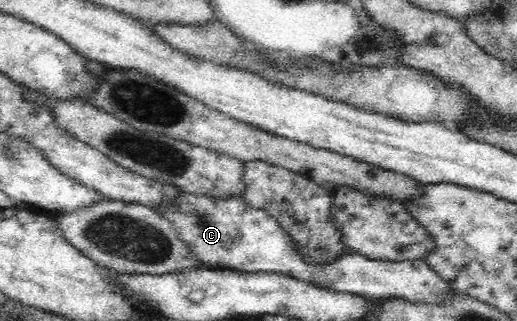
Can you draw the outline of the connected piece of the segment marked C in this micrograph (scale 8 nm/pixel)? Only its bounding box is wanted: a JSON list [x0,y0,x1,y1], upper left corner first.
[153,190,454,303]

